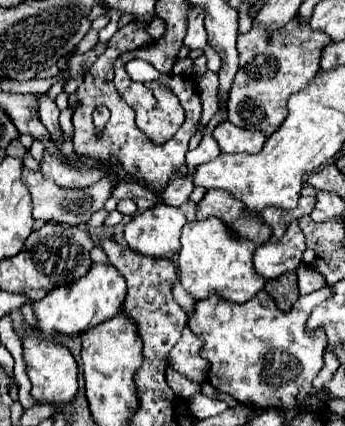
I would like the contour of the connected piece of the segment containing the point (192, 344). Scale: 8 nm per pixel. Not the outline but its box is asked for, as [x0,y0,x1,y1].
[168,328,208,384]

